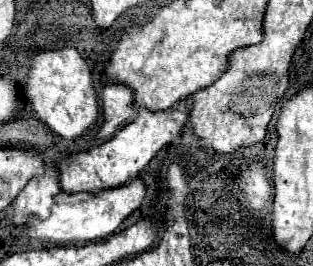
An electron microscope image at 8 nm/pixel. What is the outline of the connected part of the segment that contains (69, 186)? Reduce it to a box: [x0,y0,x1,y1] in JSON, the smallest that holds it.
[56,100,188,194]

